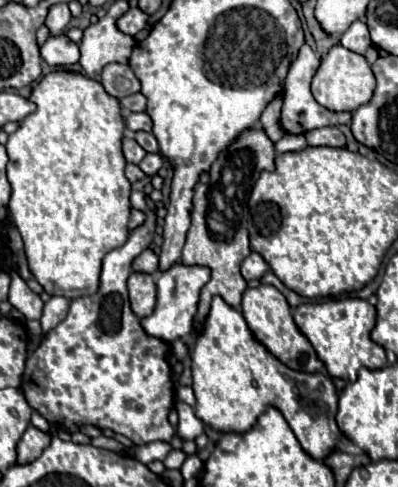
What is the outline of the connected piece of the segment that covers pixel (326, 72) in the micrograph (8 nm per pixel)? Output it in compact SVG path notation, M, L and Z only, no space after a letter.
M334 45L322 57L322 63L320 63L320 67L312 79L314 99L330 111L354 111L356 107L370 101L374 87L376 87L376 79L374 79L374 73L370 69L368 61L362 55L350 51L342 45Z

